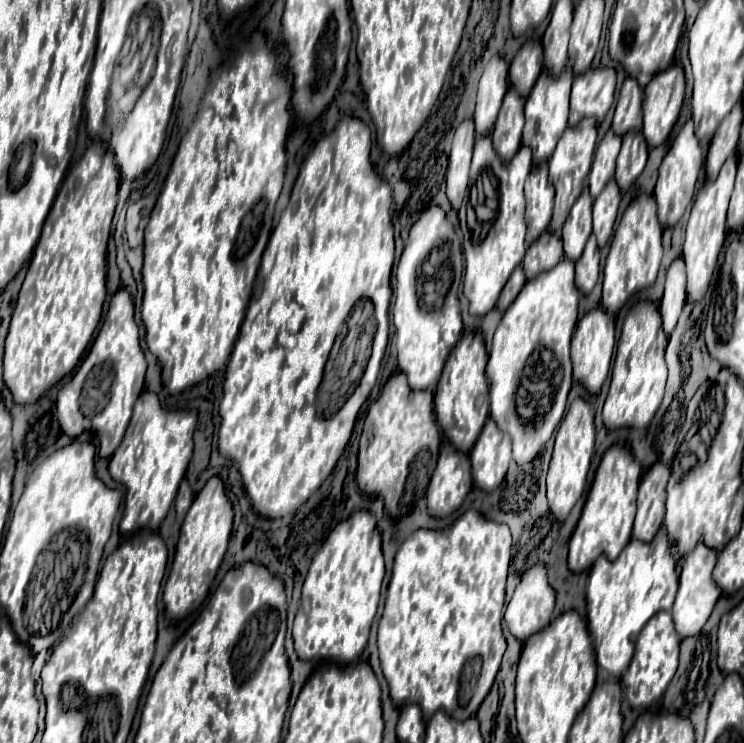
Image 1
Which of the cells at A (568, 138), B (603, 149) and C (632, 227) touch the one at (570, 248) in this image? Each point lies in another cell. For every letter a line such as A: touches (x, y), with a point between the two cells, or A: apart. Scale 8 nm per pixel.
A: touches (571, 207)
B: touches (589, 191)
C: apart

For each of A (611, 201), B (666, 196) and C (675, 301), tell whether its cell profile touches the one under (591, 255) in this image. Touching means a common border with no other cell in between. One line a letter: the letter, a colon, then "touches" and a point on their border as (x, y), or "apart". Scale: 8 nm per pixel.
A: touches (596, 240)
B: apart
C: apart

